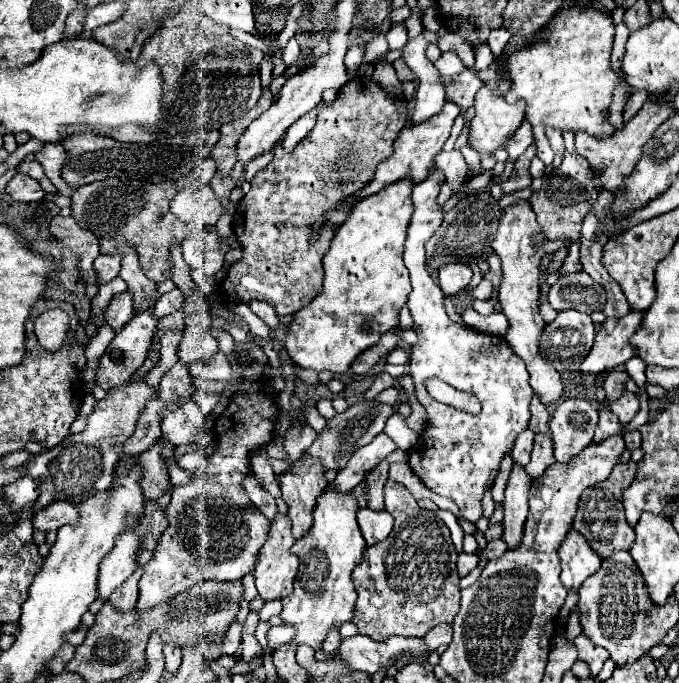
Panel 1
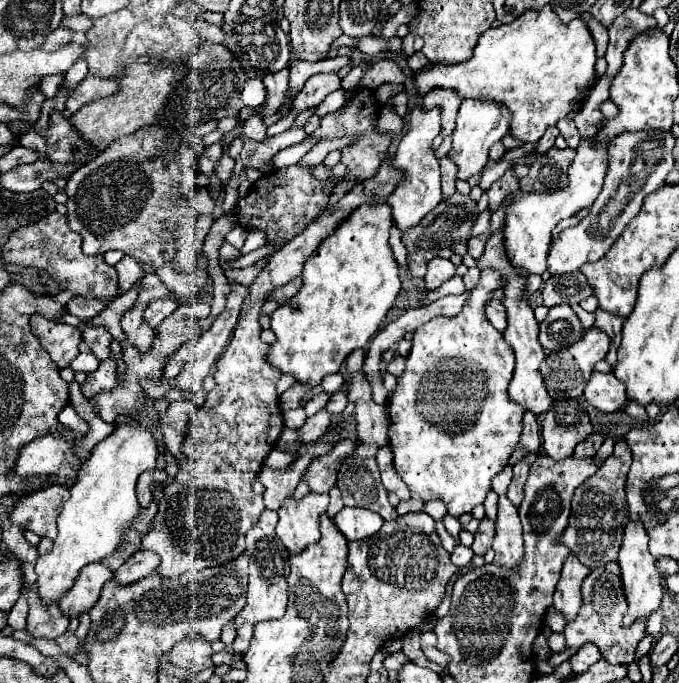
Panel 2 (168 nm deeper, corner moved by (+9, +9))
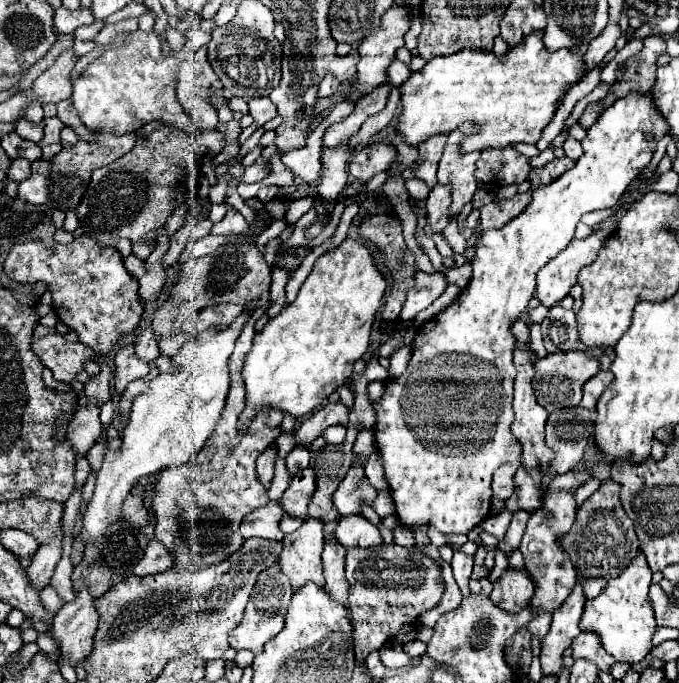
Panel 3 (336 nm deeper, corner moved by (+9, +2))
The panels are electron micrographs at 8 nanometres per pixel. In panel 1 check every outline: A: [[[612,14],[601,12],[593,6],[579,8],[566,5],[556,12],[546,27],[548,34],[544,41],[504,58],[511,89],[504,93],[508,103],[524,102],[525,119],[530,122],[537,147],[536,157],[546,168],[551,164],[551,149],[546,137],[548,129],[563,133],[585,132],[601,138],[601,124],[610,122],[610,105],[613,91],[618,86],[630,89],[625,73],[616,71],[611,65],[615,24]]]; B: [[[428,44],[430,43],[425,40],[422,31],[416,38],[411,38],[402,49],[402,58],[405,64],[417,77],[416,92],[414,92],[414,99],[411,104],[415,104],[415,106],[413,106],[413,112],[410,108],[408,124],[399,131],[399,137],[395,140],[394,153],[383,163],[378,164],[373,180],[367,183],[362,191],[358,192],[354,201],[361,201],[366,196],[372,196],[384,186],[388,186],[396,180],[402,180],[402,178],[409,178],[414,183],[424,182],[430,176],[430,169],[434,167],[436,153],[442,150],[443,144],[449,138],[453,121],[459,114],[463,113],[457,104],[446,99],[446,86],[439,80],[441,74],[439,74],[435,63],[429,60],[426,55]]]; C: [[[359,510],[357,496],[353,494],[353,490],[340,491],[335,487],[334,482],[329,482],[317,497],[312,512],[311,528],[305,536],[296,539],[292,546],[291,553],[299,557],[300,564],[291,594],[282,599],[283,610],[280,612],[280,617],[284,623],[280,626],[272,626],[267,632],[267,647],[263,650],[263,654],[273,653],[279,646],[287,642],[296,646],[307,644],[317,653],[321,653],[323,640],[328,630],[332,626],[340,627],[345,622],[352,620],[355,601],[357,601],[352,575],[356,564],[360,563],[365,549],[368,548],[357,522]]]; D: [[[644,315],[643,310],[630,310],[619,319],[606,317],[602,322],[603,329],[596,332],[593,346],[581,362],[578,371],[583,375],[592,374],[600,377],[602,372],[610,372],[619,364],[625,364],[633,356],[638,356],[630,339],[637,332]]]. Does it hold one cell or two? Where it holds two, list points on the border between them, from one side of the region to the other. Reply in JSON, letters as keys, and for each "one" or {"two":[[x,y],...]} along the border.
{"A":"one","B":{"two":[[445,98],[442,107],[434,115],[424,120],[409,120]]},"C":{"two":[[284,623],[291,623],[296,628],[296,632],[291,640],[292,642]]},"D":"one"}

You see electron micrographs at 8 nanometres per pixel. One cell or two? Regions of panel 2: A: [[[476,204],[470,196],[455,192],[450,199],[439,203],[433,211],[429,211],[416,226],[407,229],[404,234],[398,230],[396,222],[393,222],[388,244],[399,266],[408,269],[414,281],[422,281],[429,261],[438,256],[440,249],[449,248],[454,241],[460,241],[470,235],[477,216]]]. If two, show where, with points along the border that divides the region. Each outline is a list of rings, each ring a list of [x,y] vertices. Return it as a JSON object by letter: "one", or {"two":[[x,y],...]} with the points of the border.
{"A":{"two":[[402,234],[400,238],[407,251],[405,259],[407,268]]}}

